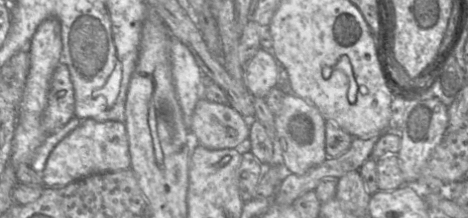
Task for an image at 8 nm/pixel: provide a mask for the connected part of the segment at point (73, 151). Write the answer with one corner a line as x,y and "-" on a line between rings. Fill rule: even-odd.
84,119
52,150
42,172
45,187
63,187
93,174
116,172
131,167
129,143
123,122

